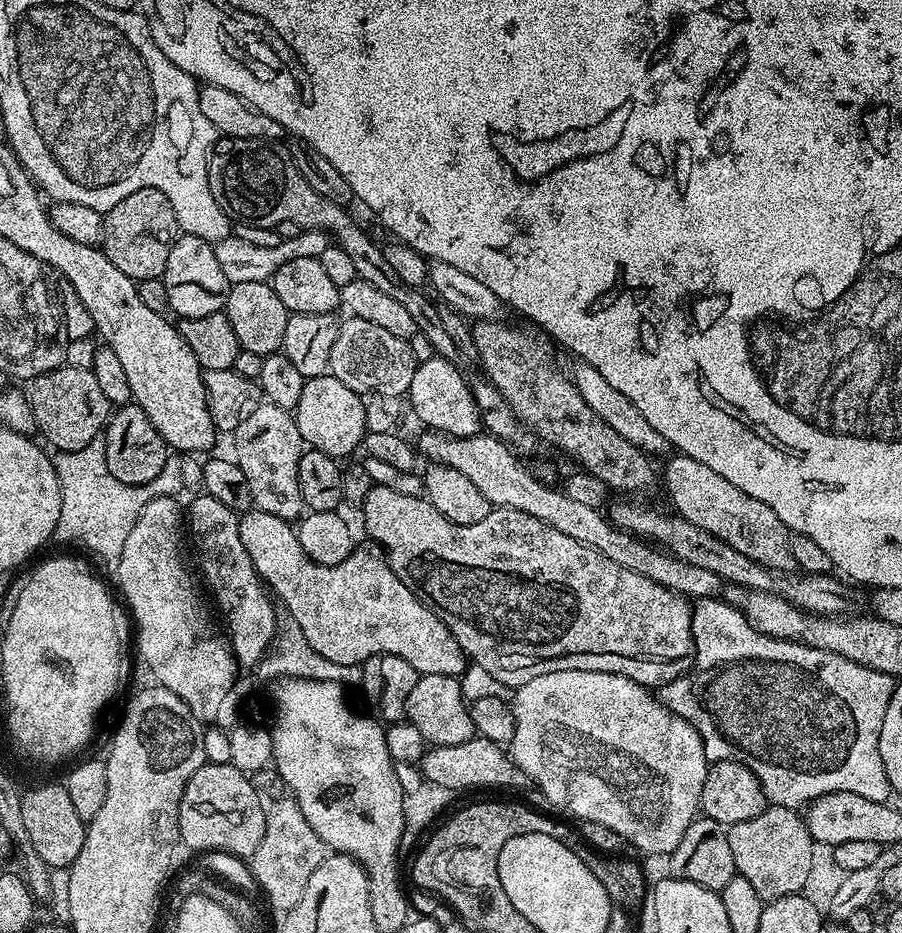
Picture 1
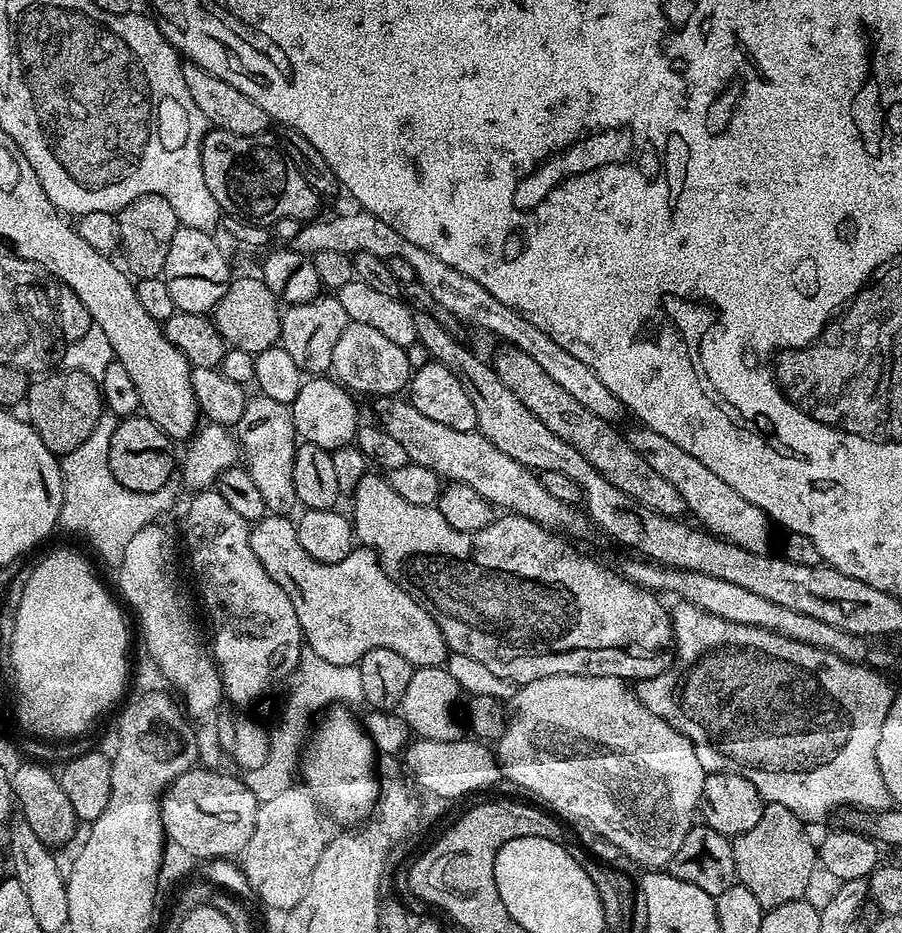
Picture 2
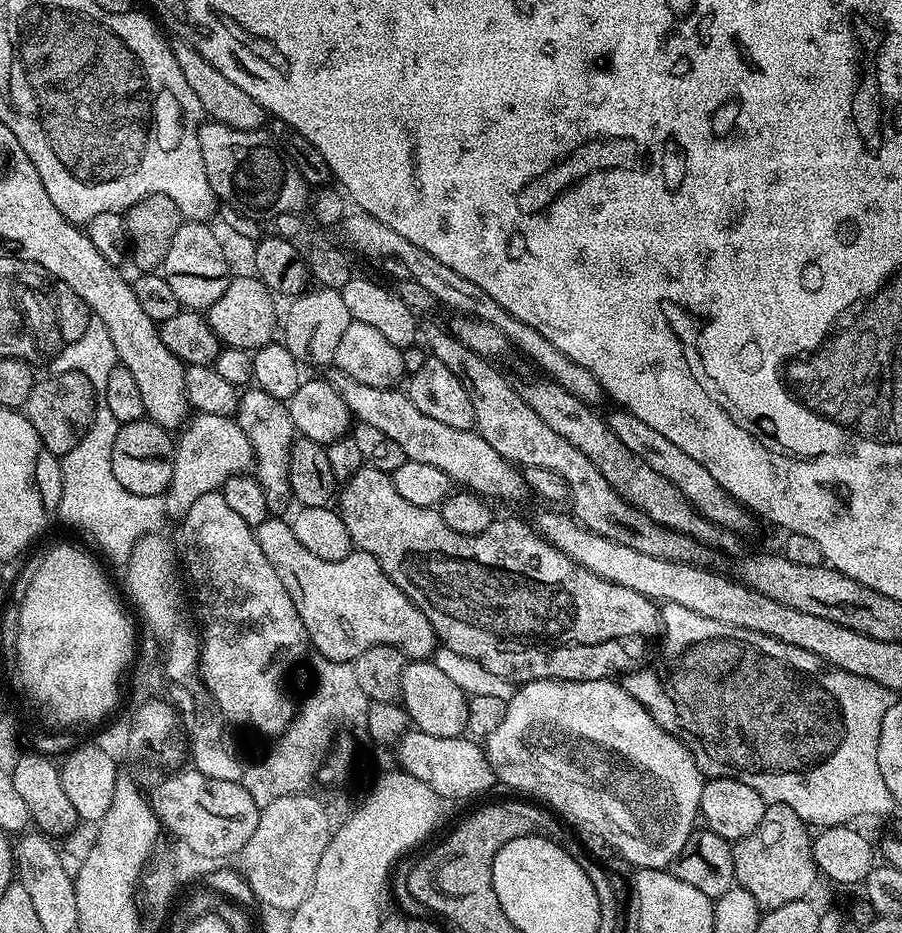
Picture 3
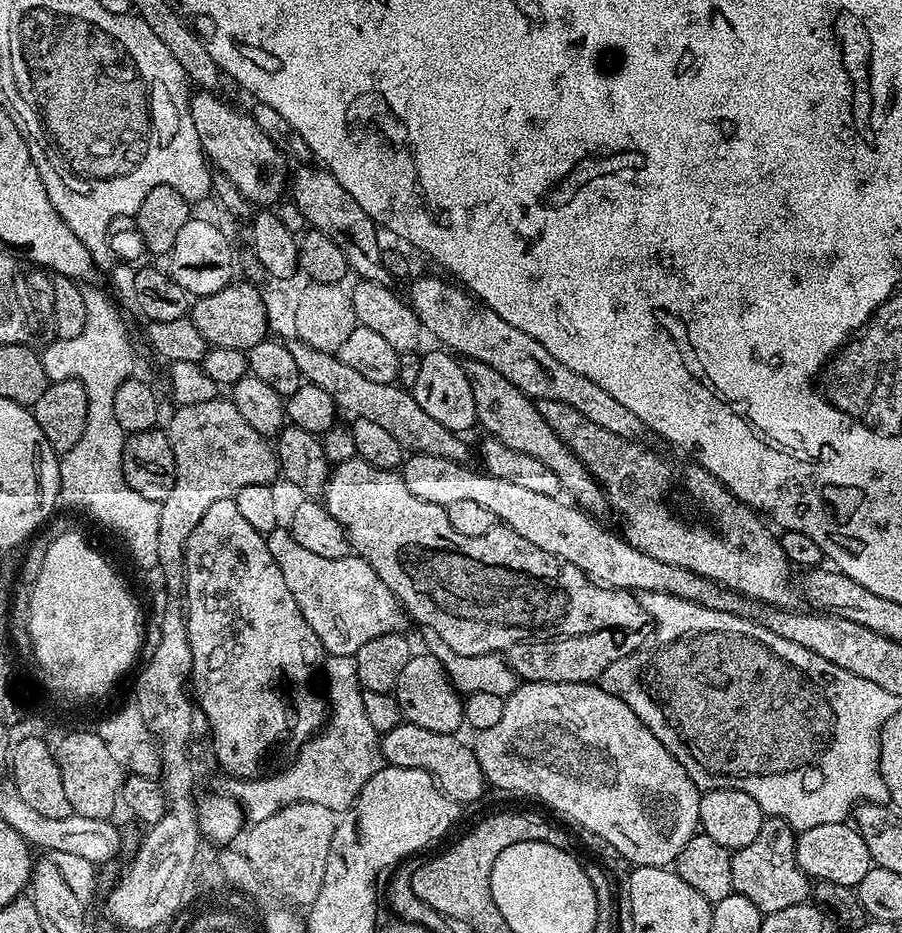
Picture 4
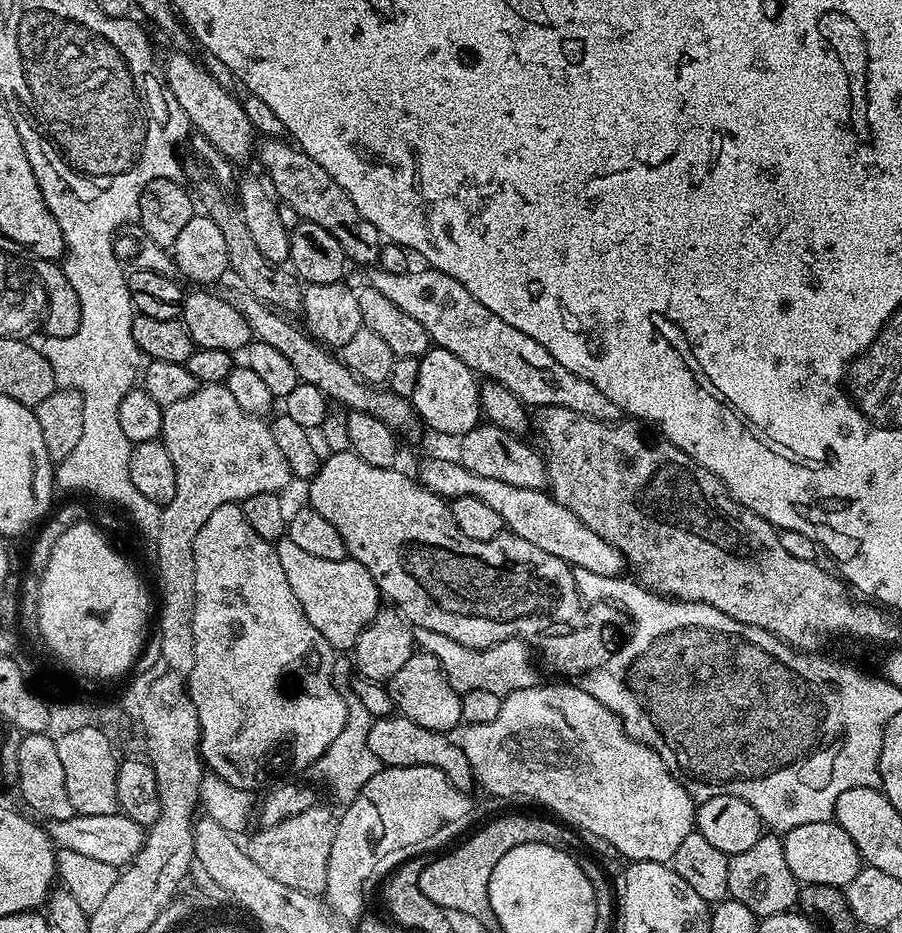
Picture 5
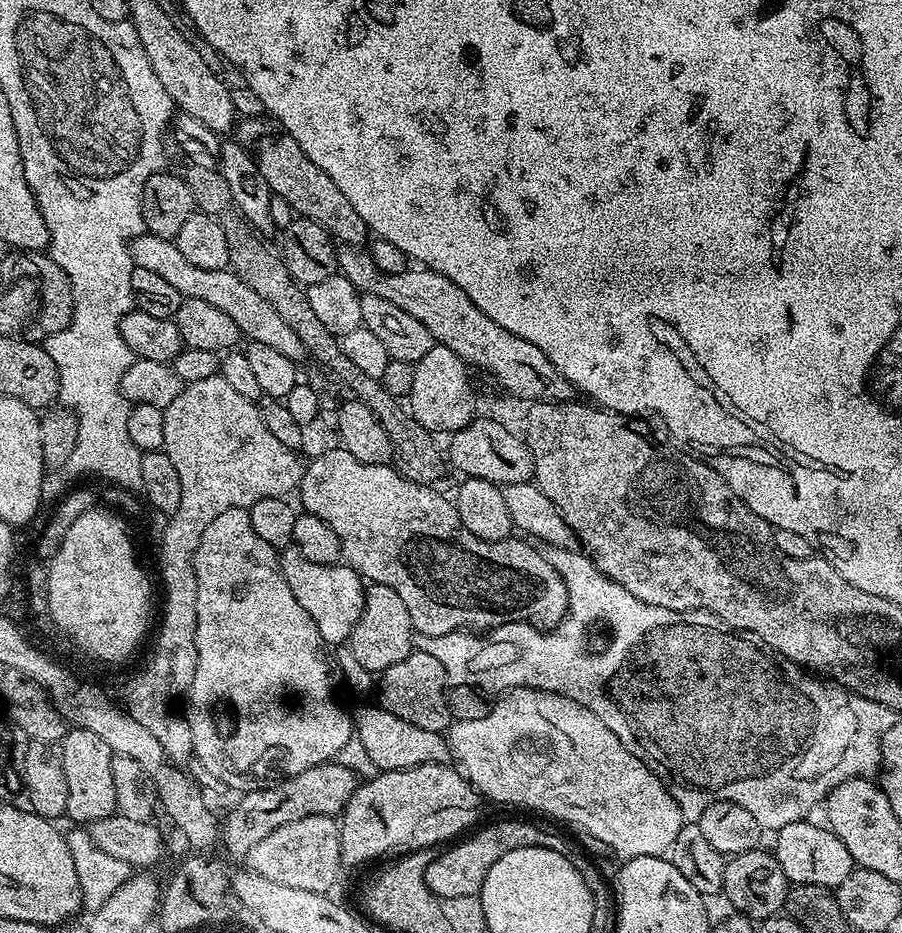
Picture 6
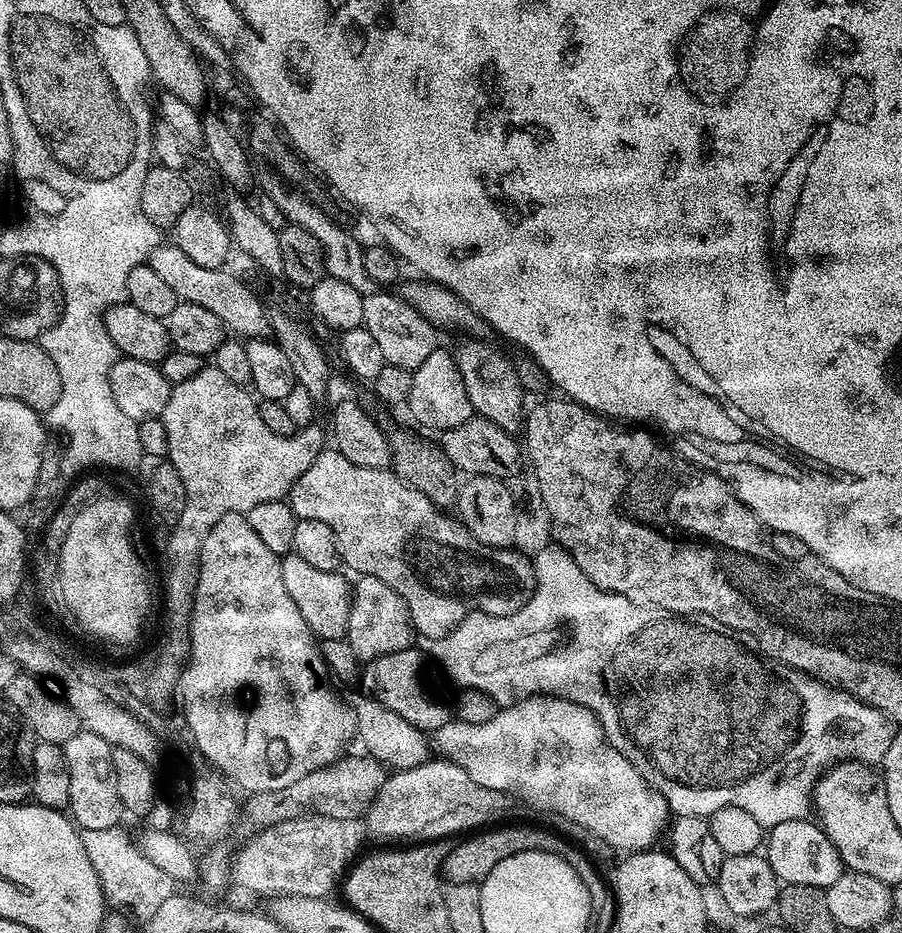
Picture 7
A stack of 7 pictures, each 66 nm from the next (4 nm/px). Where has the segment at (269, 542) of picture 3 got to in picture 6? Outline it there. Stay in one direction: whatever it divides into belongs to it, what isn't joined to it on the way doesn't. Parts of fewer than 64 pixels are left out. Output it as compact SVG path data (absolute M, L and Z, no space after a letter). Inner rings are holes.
M291 546L283 549L279 553L279 557L280 569L294 594L294 598L298 598L302 610L306 610L306 614L310 614L310 618L314 618L314 626L318 626L318 634L324 639L325 645L343 645L347 641L349 634L354 630L354 626L364 609L366 584L360 573L343 562L338 564L315 564L306 558L302 558L300 551Z

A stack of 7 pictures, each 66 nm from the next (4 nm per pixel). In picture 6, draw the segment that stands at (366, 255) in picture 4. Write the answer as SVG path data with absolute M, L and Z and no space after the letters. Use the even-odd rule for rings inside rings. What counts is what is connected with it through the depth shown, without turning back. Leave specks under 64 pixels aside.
M283 130L262 135L254 147L256 165L270 186L273 195L286 199L295 215L318 222L339 242L348 246L360 246L368 235L367 224L351 205L346 194L334 185L330 176L320 166L307 158L301 144Z

